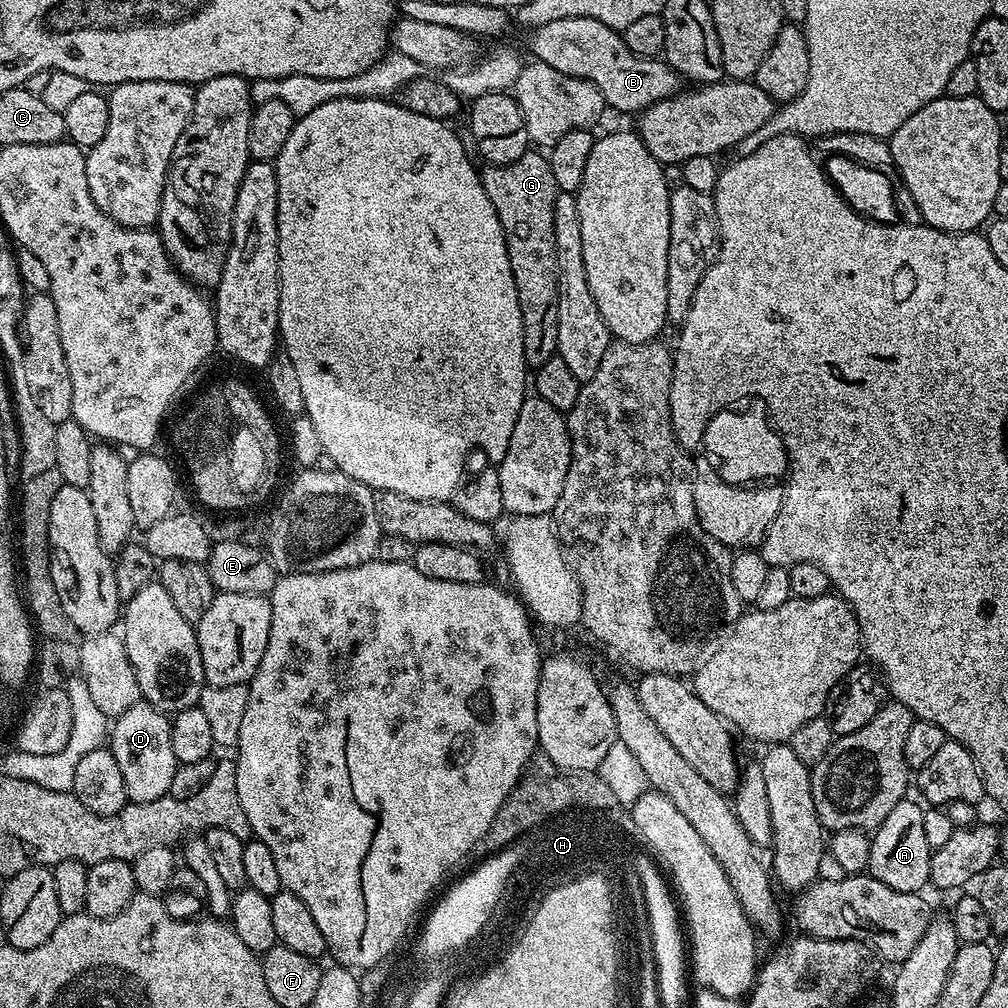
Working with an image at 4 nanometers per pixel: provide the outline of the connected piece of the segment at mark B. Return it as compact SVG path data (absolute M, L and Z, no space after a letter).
M558 18L531 29L532 52L539 63L554 66L567 76L582 78L602 94L605 105L616 112L639 114L654 102L665 100L681 91L682 80L663 59L639 56L626 46L617 29L594 18Z

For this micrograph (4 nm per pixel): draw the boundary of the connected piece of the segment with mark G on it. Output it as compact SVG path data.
M529 150L512 164L497 164L485 169L482 179L486 198L490 198L494 214L498 214L498 222L502 222L506 254L510 258L510 274L514 274L514 286L518 290L524 363L535 370L542 366L542 362L550 362L558 346L560 290L554 238L554 202L558 189L554 182L554 170L550 170L548 157L540 150Z

